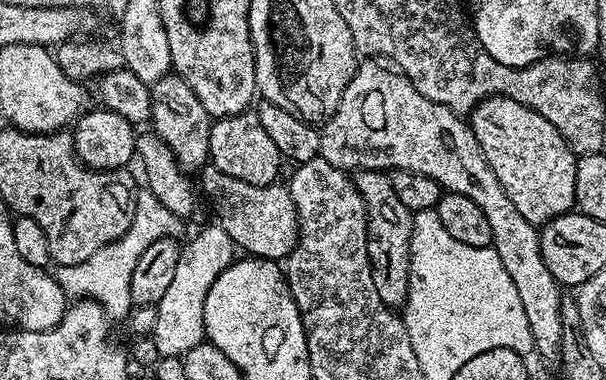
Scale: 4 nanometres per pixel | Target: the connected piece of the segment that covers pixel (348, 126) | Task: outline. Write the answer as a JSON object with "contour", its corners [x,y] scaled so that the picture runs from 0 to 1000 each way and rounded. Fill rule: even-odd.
{"contour":[[[601,158],[589,171],[578,221],[571,221],[571,242],[564,242],[564,263],[558,263],[558,284],[538,313],[526,350],[526,413],[551,432],[551,442],[569,453],[673,447],[678,455],[706,463],[738,508],[776,516],[776,526],[782,526],[782,537],[795,547],[802,582],[809,587],[810,650],[822,663],[828,684],[828,705],[842,716],[842,737],[848,737],[848,758],[855,758],[855,779],[868,821],[868,842],[875,842],[883,929],[886,934],[891,929],[904,953],[916,955],[922,945],[924,897],[927,874],[932,868],[924,839],[927,755],[914,737],[914,726],[908,726],[908,705],[901,705],[901,684],[894,684],[891,608],[875,579],[868,579],[868,568],[861,568],[861,558],[855,558],[855,547],[848,547],[842,516],[835,516],[828,484],[822,484],[822,463],[815,463],[809,432],[802,432],[802,411],[782,358],[777,329],[761,303],[716,263],[706,263],[658,184],[642,179],[620,158]]]}

